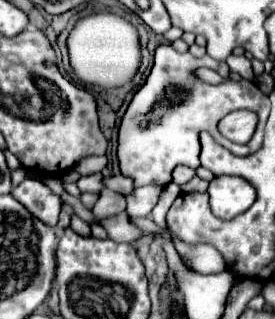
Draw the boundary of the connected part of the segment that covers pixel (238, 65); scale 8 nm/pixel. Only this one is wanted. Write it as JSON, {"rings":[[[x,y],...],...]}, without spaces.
{"rings":[[[231,54],[226,63],[229,66],[230,71],[238,73],[242,79],[253,80],[255,74],[252,69],[251,62],[244,56],[237,56]]]}

